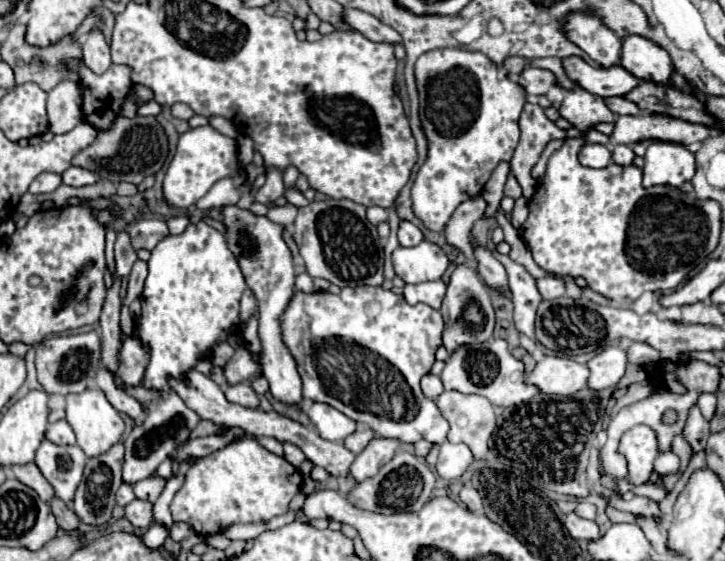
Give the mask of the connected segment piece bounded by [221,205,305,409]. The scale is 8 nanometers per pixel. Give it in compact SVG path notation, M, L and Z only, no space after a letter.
M235 205L223 207L223 225L227 227L225 239L229 243L229 249L235 253L247 285L253 289L259 305L259 339L261 339L261 367L263 375L269 381L269 391L273 397L287 405L305 407L303 399L303 385L295 367L295 359L289 355L287 347L281 341L281 329L279 329L279 317L285 311L291 295L295 293L295 271L293 271L293 257L285 241L281 239L283 227L271 223L267 217L255 217L247 209L239 209Z

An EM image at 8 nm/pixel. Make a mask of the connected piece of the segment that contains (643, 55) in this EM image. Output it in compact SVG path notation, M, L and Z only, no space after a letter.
M629 35L627 39L623 39L619 65L627 69L631 75L635 75L639 81L663 85L669 83L669 77L673 73L669 53L661 49L657 43L637 35Z

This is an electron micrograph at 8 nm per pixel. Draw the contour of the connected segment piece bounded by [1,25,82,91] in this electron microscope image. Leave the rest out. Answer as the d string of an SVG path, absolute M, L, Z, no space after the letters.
M13 25L9 29L7 39L1 45L1 57L5 63L9 63L15 71L15 79L23 85L27 81L37 83L43 91L51 91L59 81L63 79L70 79L76 81L79 79L78 75L68 70L65 66L65 61L70 59L82 59L82 51L77 47L77 43L73 43L73 37L65 37L61 39L57 45L51 45L47 49L37 49L25 43L23 39L25 35L25 25Z

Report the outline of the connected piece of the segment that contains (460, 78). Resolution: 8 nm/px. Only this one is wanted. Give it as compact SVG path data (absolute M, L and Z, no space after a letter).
M435 49L419 57L415 63L415 77L419 89L419 117L423 131L429 139L429 157L419 169L413 187L411 201L413 213L431 231L443 231L453 211L469 197L483 191L491 171L497 163L509 161L519 141L519 115L527 101L523 87L509 77L499 79L499 69L483 53L471 53L465 49Z

